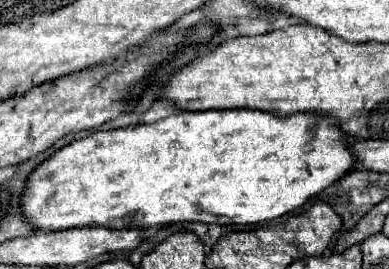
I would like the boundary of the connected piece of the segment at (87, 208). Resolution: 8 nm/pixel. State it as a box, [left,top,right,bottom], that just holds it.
[19,110,355,232]

